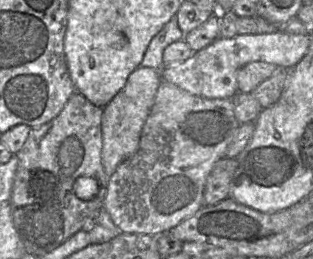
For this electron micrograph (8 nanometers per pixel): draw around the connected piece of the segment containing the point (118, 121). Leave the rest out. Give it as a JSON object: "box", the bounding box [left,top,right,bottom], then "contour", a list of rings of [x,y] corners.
{"box":[101,66,161,177],"contour":[[[139,66],[128,77],[125,86],[103,108],[101,160],[111,177],[117,166],[138,149],[142,128],[154,104],[161,83],[161,70]]]}

